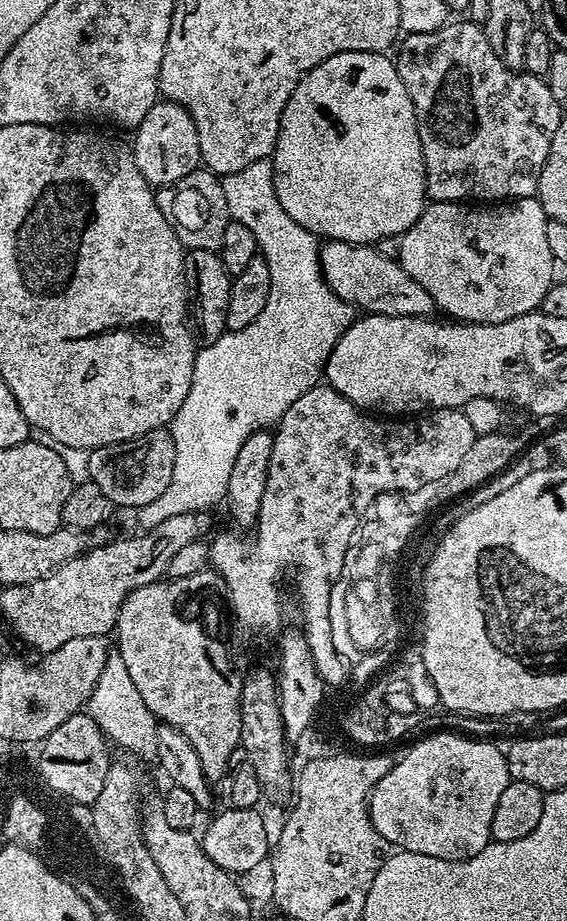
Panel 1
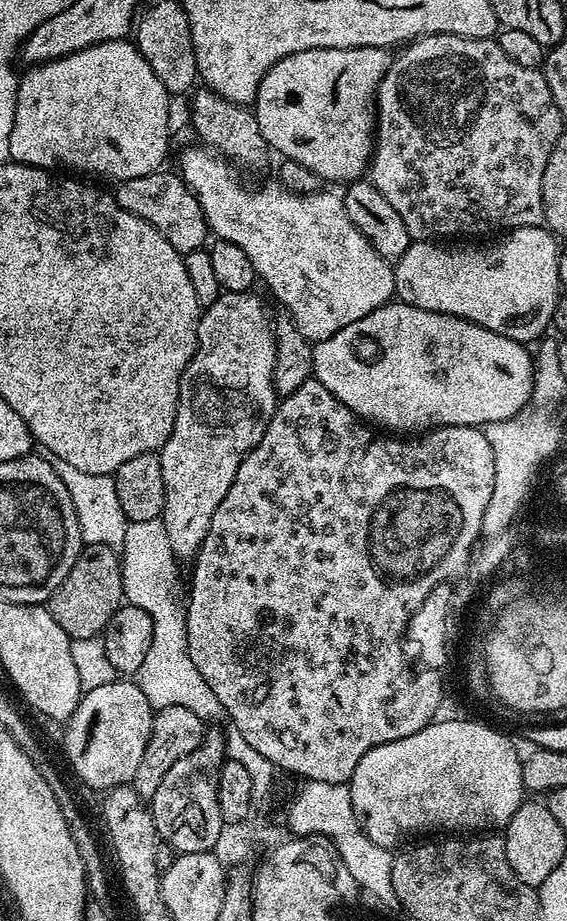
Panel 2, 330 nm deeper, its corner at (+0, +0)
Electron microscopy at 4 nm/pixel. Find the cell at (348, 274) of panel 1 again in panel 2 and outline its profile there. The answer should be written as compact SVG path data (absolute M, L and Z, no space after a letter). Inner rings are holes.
M188 146L180 156L178 174L186 186L198 198L202 214L208 223L208 231L215 239L234 242L246 253L254 266L257 277L284 303L283 311L302 330L310 341L325 340L330 334L338 334L342 326L366 318L374 310L389 303L396 296L396 274L393 265L350 222L346 214L344 197L339 191L311 192L303 196L287 192L279 182L264 184L261 188L247 188L240 181L241 173L224 157L204 146Z

